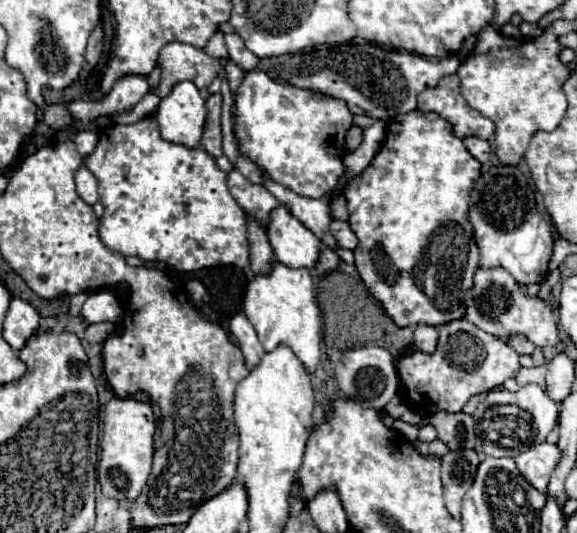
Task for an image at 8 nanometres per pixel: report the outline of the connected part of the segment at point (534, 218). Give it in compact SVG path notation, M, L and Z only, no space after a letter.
M492 166L470 192L470 224L480 250L480 268L504 268L518 284L544 284L552 258L552 228L542 218L526 176L516 166Z

